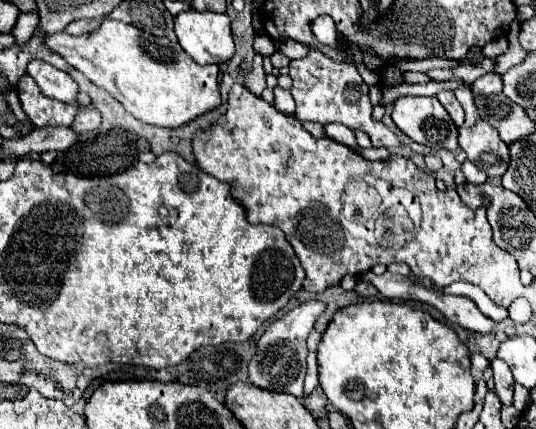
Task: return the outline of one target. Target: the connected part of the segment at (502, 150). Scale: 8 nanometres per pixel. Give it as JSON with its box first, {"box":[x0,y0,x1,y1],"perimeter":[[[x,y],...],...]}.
{"box":[456,86,510,178],"perimeter":[[[460,86],[456,90],[456,98],[466,112],[464,124],[458,130],[460,148],[466,152],[468,160],[472,160],[480,170],[488,174],[488,178],[502,176],[504,170],[508,170],[510,162],[508,146],[500,140],[496,128],[492,128],[478,116],[474,98],[470,94],[470,86]]]}

